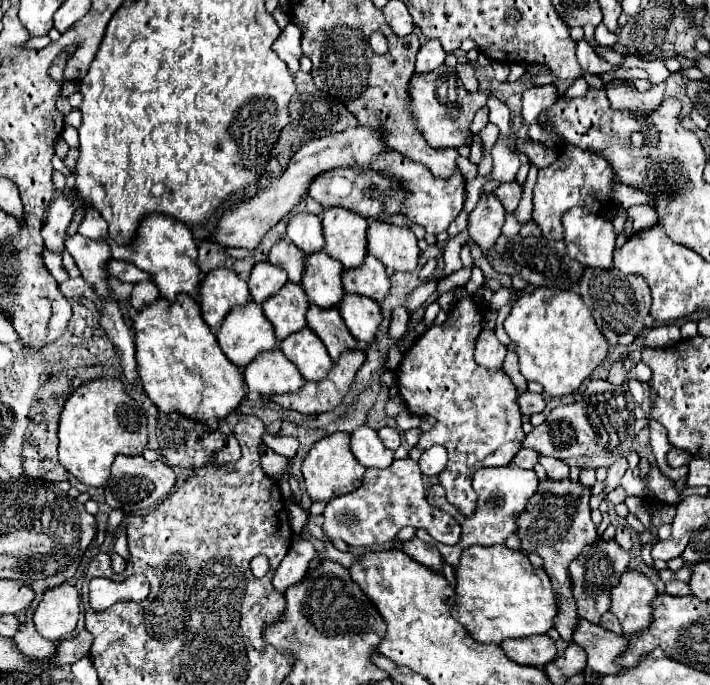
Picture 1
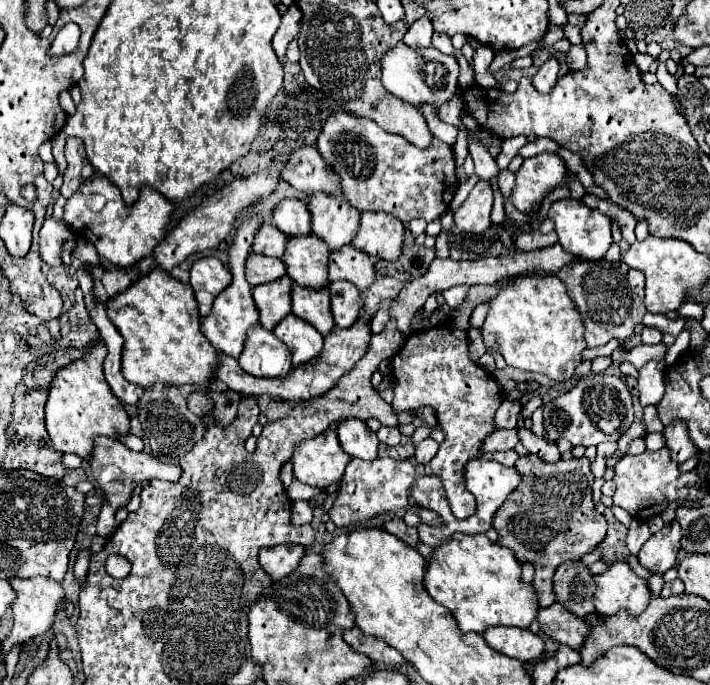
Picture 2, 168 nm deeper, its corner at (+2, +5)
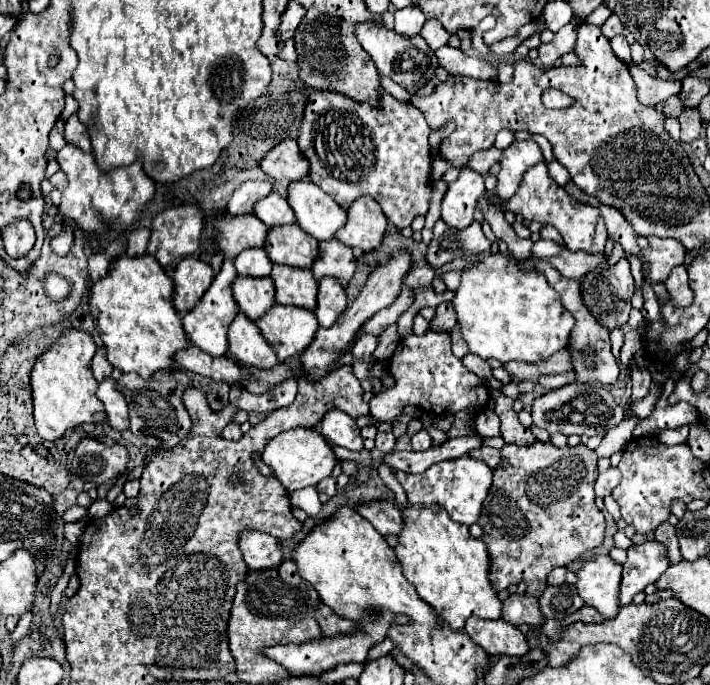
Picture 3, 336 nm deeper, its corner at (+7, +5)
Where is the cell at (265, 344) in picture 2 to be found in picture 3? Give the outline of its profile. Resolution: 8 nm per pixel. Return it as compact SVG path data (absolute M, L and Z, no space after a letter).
M239 313L229 327L229 353L257 369L271 369L279 363L273 345L265 341L259 327L243 313Z

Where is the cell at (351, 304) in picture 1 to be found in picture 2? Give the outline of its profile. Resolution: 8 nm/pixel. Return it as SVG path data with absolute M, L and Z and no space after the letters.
M334 281L330 283L330 303L332 303L332 317L334 323L340 327L350 327L362 309L362 299L356 285L348 281Z

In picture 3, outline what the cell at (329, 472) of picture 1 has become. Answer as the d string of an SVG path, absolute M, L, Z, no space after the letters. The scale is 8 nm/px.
M303 427L283 431L277 437L273 437L267 443L261 459L265 465L271 465L275 469L275 477L283 483L283 487L289 493L321 483L325 477L331 475L333 467L337 465L337 457L327 439L317 429L303 429Z

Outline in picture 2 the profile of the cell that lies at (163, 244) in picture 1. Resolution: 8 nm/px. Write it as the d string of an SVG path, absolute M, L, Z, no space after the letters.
M94 173L68 199L64 207L64 221L76 231L78 237L92 241L100 255L126 269L128 265L148 257L152 249L164 239L172 209L172 201L164 199L164 195L160 195L154 187L142 187L140 199L128 207L120 195L120 189L110 183L110 179L104 179L104 175Z

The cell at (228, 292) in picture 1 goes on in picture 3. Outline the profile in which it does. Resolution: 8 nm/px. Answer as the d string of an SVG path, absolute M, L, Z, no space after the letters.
M185 257L177 269L175 269L175 309L179 313L189 313L197 301L203 297L203 293L209 289L215 273L209 263L199 261L195 257Z

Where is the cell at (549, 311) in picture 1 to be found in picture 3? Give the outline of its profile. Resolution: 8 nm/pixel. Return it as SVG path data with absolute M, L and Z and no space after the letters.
M501 253L483 257L475 267L465 269L461 275L461 285L455 291L453 307L457 313L457 321L463 331L463 339L469 345L469 351L479 355L481 359L497 359L499 363L505 361L525 361L537 363L549 359L553 353L565 349L569 345L571 327L575 325L573 315L563 307L559 293L547 283L543 273L531 271L523 273L511 257Z

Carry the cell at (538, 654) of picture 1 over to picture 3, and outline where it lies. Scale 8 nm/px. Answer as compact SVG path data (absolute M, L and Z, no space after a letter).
M467 619L465 633L475 639L477 645L481 645L489 655L511 655L511 657L523 657L529 653L527 637L511 623L499 619L499 621L485 621L485 619Z

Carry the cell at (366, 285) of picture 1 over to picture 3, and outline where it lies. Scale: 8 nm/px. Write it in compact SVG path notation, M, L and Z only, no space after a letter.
M323 241L319 243L319 257L311 271L315 279L337 277L337 279L343 279L343 285L347 285L355 275L355 267L357 265L355 265L351 247L339 241Z

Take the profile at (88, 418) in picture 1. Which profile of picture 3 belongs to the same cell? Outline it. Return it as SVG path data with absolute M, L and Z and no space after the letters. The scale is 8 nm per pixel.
M71 329L67 333L61 335L59 345L51 347L51 351L45 351L45 355L41 355L41 359L35 363L33 373L31 373L31 387L33 387L33 417L35 417L35 427L41 439L45 441L57 441L65 435L67 429L75 429L81 427L83 423L99 423L99 421L107 421L103 403L99 403L95 391L97 391L97 379L93 377L91 371L91 359L97 351L95 341L91 339L89 333L79 331L79 329Z

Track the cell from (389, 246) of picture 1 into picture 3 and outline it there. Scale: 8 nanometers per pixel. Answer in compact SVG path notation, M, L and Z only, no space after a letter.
M357 199L347 209L347 223L335 233L335 239L347 247L359 247L361 251L373 251L381 247L389 221L373 199Z

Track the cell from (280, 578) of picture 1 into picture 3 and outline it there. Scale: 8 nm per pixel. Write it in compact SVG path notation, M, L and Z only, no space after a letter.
M247 531L241 535L241 553L251 571L271 569L283 561L281 543L275 537L259 531Z

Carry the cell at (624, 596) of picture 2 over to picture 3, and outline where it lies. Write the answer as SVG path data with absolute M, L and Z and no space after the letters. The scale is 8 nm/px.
M609 555L589 559L577 571L577 591L585 605L595 607L605 617L619 613L619 587L623 567Z

